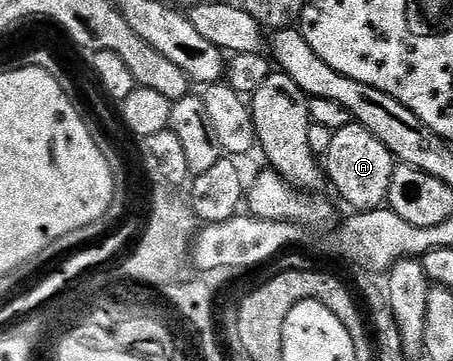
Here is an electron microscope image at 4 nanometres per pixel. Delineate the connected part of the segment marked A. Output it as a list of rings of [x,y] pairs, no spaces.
[[[350,122],[333,133],[331,146],[323,155],[323,171],[328,183],[331,188],[333,184],[343,203],[353,207],[354,213],[370,212],[388,201],[394,167],[395,157],[391,150],[387,150],[371,130],[356,122]]]

